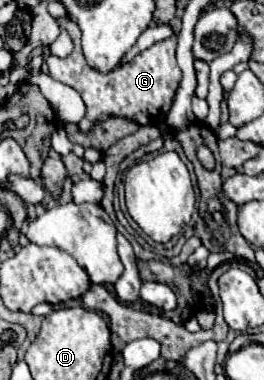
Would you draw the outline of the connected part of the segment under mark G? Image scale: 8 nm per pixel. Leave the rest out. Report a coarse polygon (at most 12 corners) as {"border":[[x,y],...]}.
{"border":[[80,27],[66,59],[48,55],[52,79],[86,103],[90,131],[110,115],[158,125],[182,79],[176,37],[100,73],[86,63]]}

